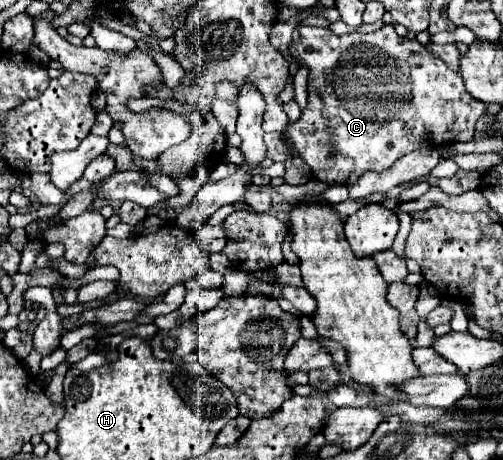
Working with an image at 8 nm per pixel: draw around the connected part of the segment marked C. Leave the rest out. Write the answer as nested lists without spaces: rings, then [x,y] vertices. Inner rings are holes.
[[[384,24],[382,28],[378,28],[376,32],[370,34],[360,34],[360,32],[350,32],[344,36],[336,36],[326,28],[314,28],[314,26],[302,26],[300,28],[300,44],[290,46],[290,54],[300,62],[306,64],[310,74],[308,74],[308,106],[302,110],[302,116],[288,126],[288,134],[296,146],[296,150],[300,152],[302,160],[312,168],[314,178],[328,182],[328,184],[354,184],[364,172],[374,170],[374,172],[382,172],[386,168],[390,168],[398,158],[402,158],[408,152],[414,152],[418,148],[426,148],[426,146],[444,146],[444,144],[452,144],[452,142],[470,142],[474,140],[474,126],[478,122],[478,118],[486,112],[486,106],[482,102],[472,100],[466,90],[464,84],[460,82],[460,74],[452,72],[438,56],[430,54],[428,48],[424,48],[418,40],[410,40],[406,36],[398,36],[392,24]],[[398,84],[412,84],[412,90],[402,90],[402,86]]]

